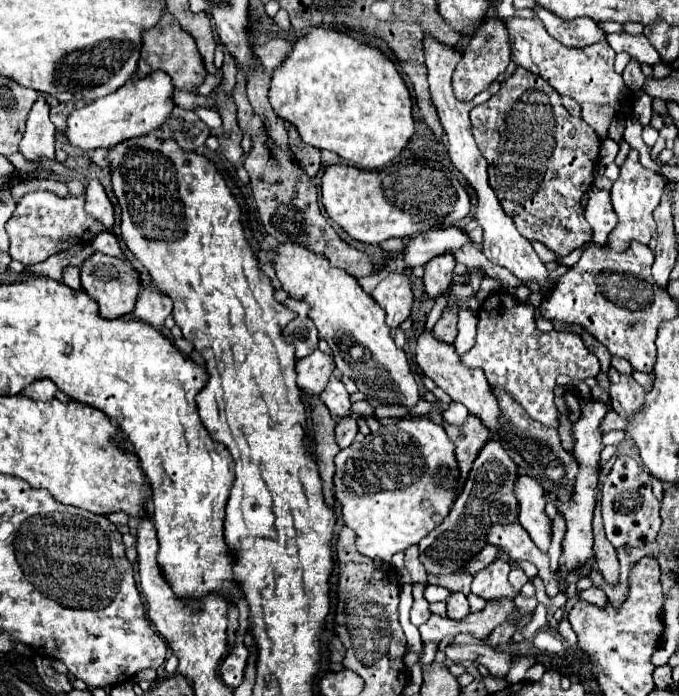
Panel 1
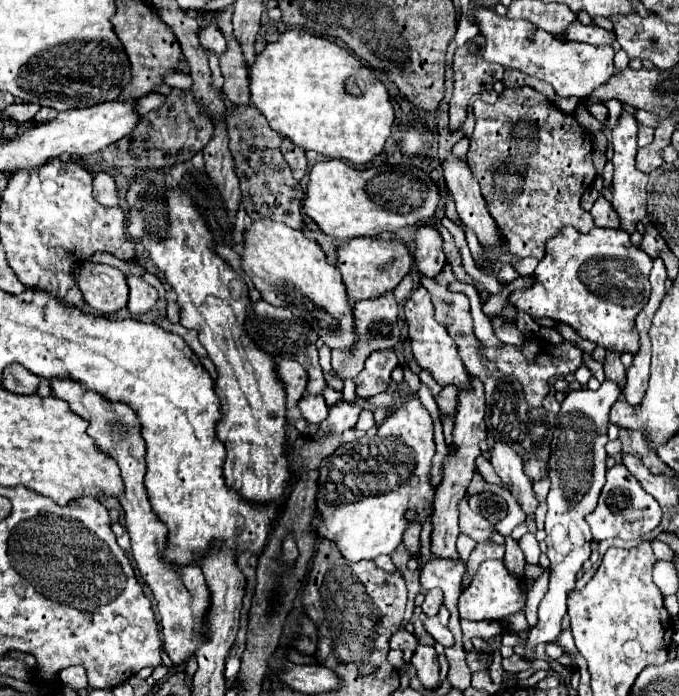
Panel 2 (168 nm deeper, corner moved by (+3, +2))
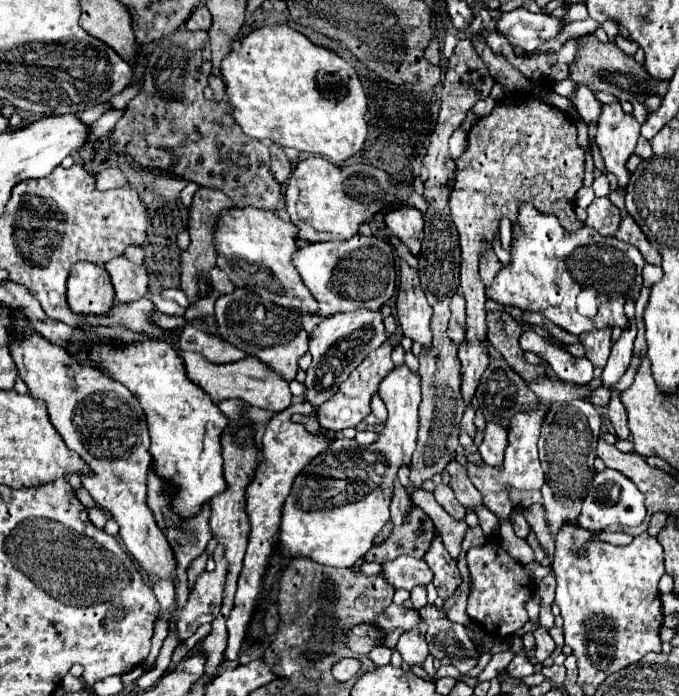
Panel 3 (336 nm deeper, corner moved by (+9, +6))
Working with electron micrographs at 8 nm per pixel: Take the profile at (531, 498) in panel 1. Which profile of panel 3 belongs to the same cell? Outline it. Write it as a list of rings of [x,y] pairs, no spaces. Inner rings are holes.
[[[486,422],[486,430],[484,430],[484,440],[478,448],[482,460],[490,466],[500,466],[504,460],[504,450],[506,450],[508,438],[506,438],[506,430],[500,428],[500,424],[496,422]]]

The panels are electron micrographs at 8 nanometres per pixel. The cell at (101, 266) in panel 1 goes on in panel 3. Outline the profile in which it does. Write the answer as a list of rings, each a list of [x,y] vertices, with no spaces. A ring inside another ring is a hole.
[[[76,262],[66,282],[66,298],[74,314],[106,314],[114,300],[108,272],[92,262]]]

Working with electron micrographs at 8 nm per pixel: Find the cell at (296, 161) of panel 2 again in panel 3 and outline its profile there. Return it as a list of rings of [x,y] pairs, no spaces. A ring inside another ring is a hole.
[[[270,144],[268,150],[270,150],[270,168],[272,168],[272,176],[274,176],[276,182],[284,184],[284,182],[290,178],[290,174],[292,174],[292,164],[290,164],[290,160],[286,158],[286,154],[282,152],[280,146]]]

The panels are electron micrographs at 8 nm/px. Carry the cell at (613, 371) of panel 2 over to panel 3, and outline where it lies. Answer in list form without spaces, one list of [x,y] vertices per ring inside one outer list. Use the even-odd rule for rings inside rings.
[[[602,328],[602,330],[592,330],[592,332],[586,332],[584,336],[580,336],[580,342],[586,350],[586,358],[594,366],[604,368],[604,364],[610,356],[610,346],[612,346],[610,332],[612,332],[612,328]]]

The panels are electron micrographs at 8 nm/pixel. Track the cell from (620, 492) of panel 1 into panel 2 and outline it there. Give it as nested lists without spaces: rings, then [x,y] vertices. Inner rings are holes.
[[[622,462],[614,464],[606,472],[606,484],[602,488],[600,500],[596,510],[588,516],[588,524],[592,530],[594,540],[608,540],[608,538],[622,538],[622,540],[640,540],[650,534],[662,520],[662,510],[658,502],[638,484],[638,480],[624,468]]]

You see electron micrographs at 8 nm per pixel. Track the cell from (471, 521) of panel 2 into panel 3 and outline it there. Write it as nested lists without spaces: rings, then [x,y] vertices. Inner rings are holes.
[[[438,484],[434,488],[434,498],[436,502],[456,520],[464,520],[464,514],[466,514],[466,508],[458,504],[458,500],[454,498],[454,492],[450,486],[444,486],[444,484]]]

